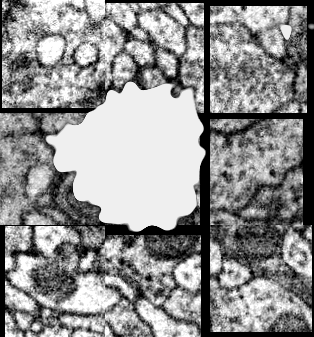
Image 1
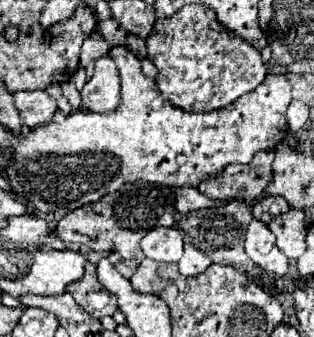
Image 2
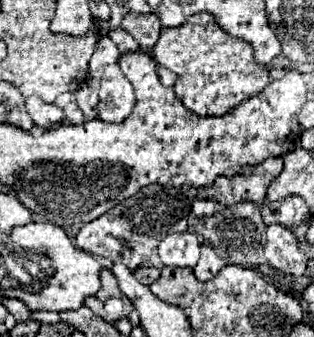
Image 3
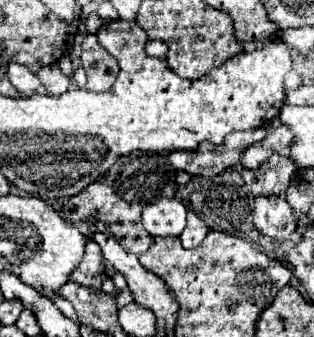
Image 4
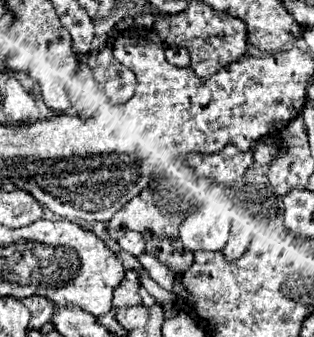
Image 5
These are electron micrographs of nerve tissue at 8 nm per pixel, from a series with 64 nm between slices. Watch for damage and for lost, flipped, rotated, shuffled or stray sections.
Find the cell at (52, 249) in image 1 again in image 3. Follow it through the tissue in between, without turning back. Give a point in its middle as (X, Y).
(4, 212)

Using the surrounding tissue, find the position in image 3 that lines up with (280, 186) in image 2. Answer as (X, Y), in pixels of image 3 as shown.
(294, 189)

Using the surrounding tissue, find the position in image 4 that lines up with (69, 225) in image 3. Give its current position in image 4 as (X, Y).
(55, 196)

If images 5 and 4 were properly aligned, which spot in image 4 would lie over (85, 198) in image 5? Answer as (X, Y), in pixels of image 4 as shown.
(46, 175)

